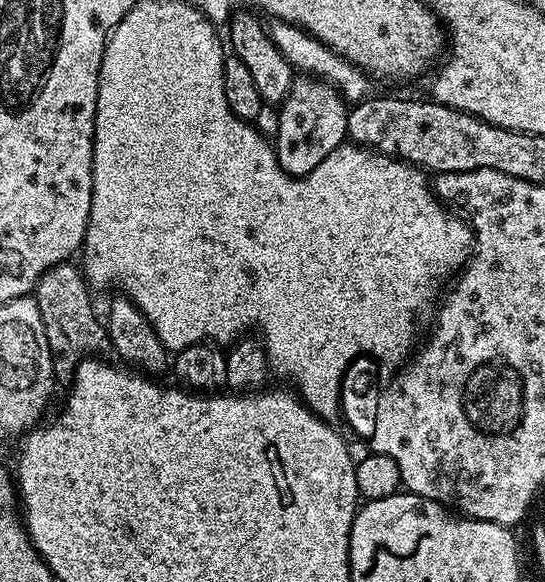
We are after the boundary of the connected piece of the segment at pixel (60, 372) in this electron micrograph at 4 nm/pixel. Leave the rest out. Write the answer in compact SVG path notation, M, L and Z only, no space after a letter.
M65 262L46 270L36 284L34 299L42 314L42 326L46 330L46 342L50 342L57 381L71 381L76 367L89 354L100 354L109 347L107 327L96 317L92 309L90 285L84 273L75 263Z

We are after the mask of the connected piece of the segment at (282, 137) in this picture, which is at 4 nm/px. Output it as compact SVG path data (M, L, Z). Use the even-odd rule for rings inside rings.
M303 74L297 75L290 86L290 94L286 94L286 98L279 103L278 111L280 111L280 117L276 120L274 147L278 162L282 170L286 170L286 174L294 177L310 174L310 170L314 170L314 166L318 166L318 162L322 162L326 154L330 154L337 146L345 143L348 134L349 105L335 88L315 78L309 78Z

